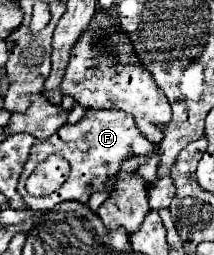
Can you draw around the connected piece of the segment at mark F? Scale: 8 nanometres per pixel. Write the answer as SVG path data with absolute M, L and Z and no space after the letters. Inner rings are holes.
M88 110L84 114L84 118L78 122L78 124L64 124L58 128L56 134L52 134L48 140L40 142L36 140L32 150L30 150L30 156L24 164L24 170L20 174L20 182L18 182L18 194L26 200L26 204L32 208L32 210L52 210L56 204L64 202L64 200L78 200L78 202L88 202L92 190L98 192L104 188L108 176L112 178L112 182L118 180L118 168L122 164L122 160L126 160L128 154L144 154L148 160L148 164L140 166L138 168L138 174L144 178L146 184L152 184L156 180L156 168L158 168L158 148L154 148L154 144L150 144L136 128L134 124L134 118L132 116L126 116L126 112L118 112L118 110L106 110L106 112L94 112L94 110ZM50 154L60 154L60 156L72 156L72 172L70 172L70 178L64 182L62 188L58 188L56 192L52 192L50 196L46 198L34 198L26 192L26 176L32 174L32 170L42 162L46 160Z

